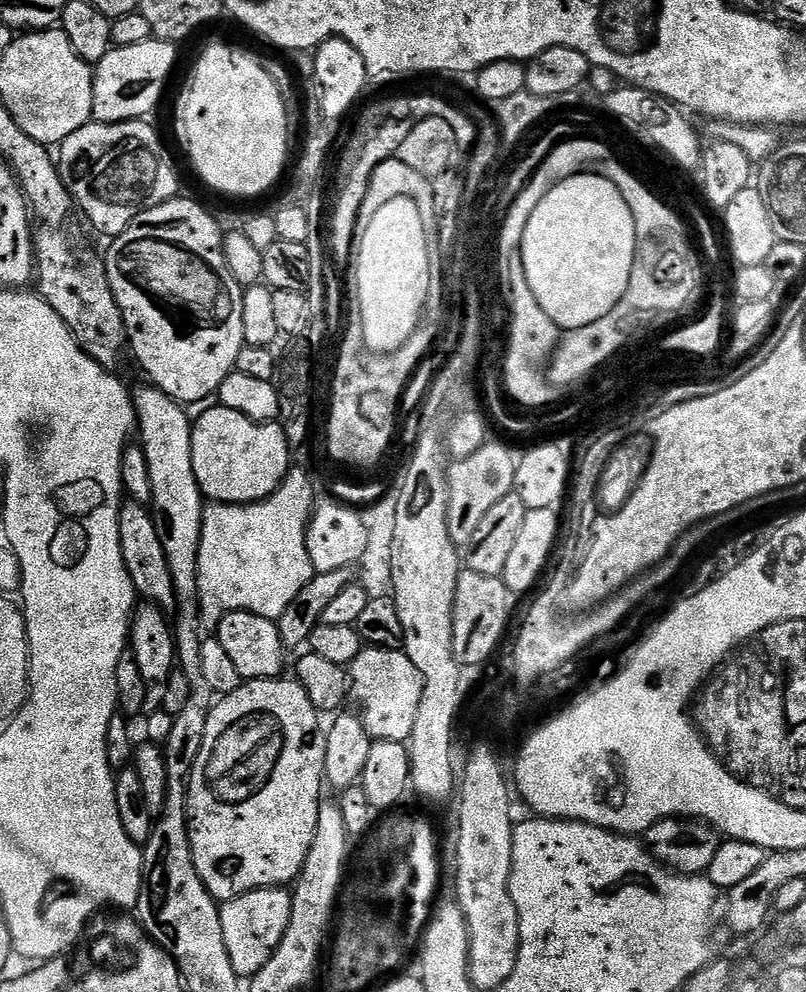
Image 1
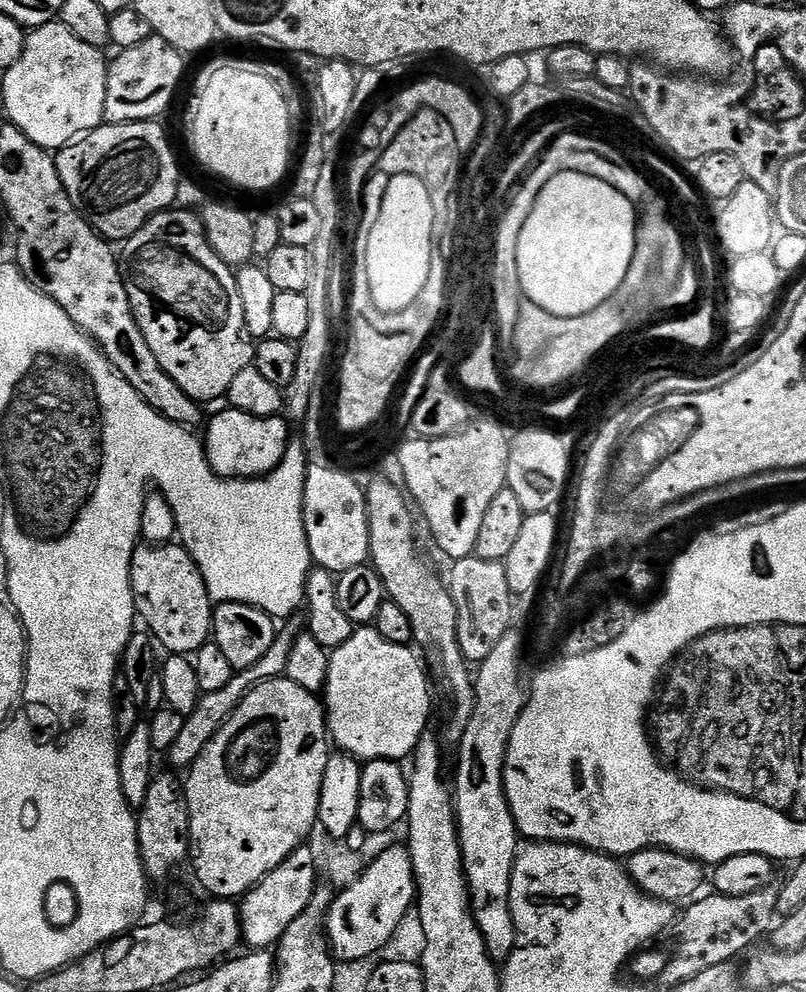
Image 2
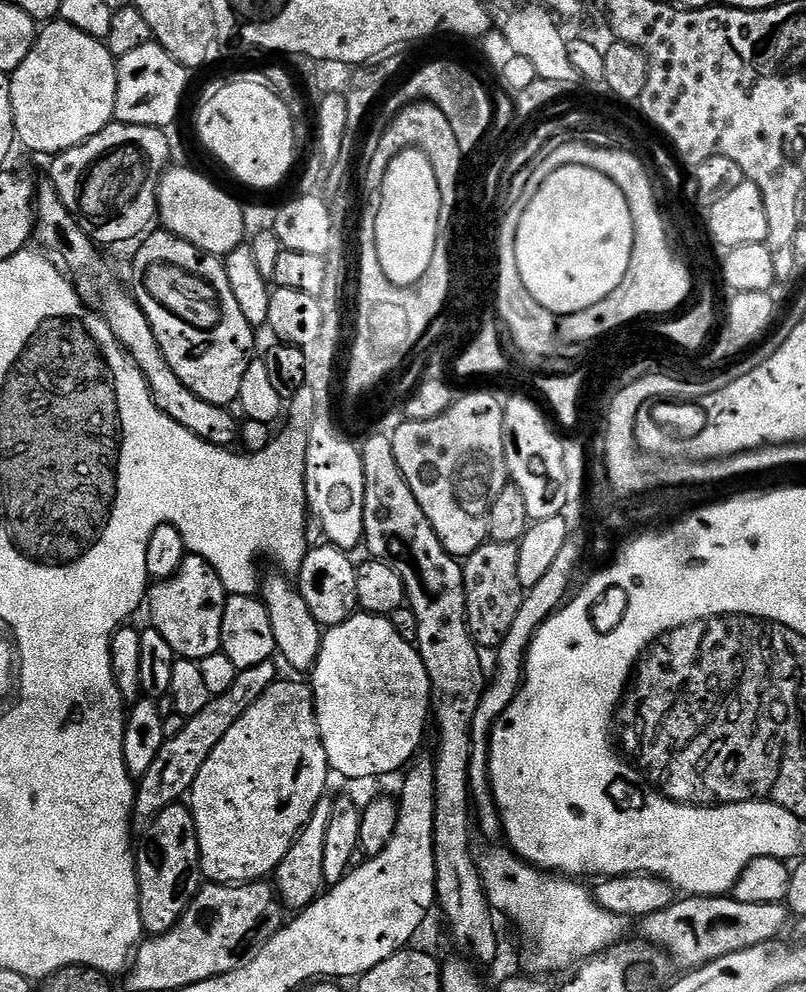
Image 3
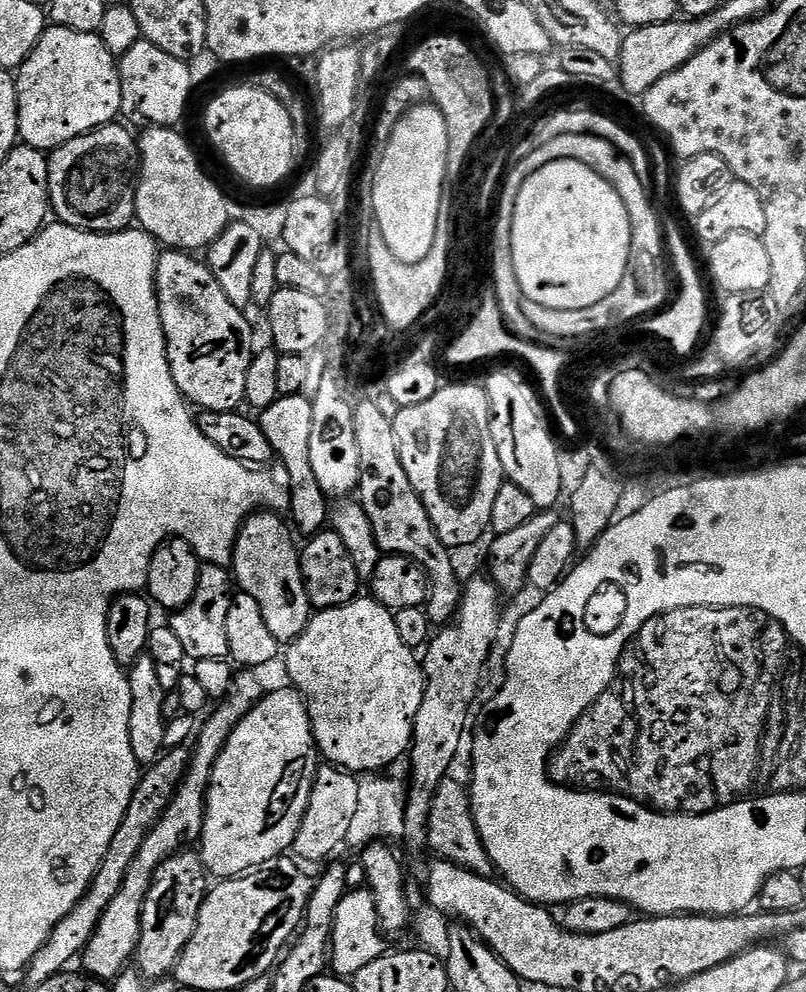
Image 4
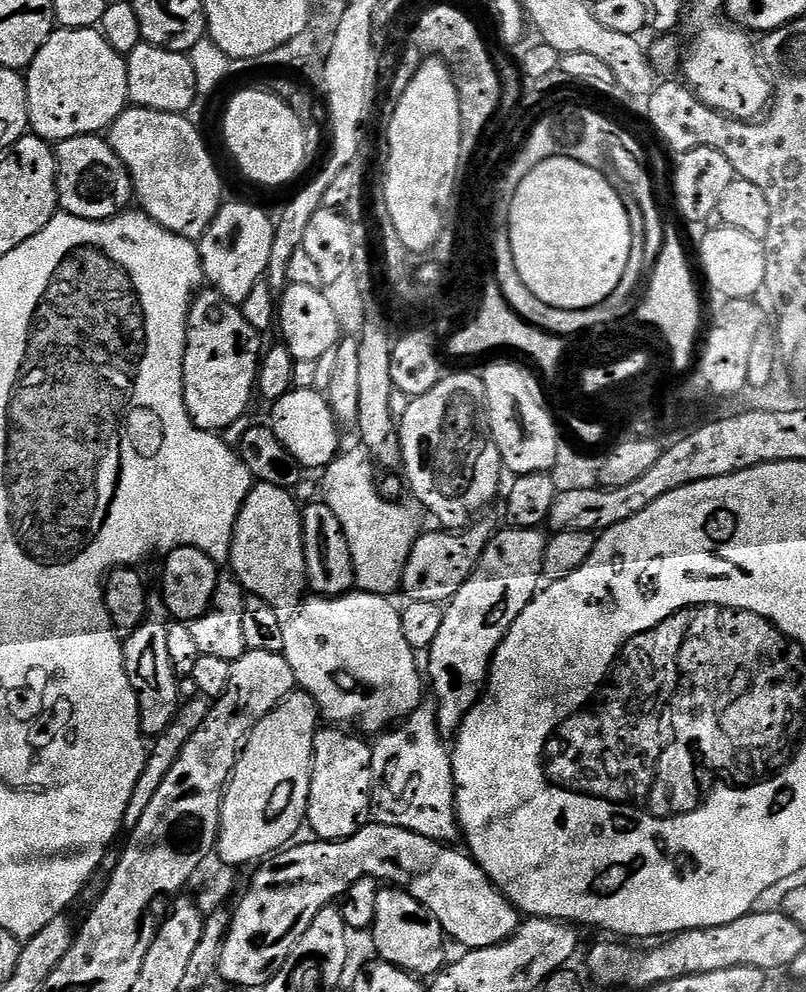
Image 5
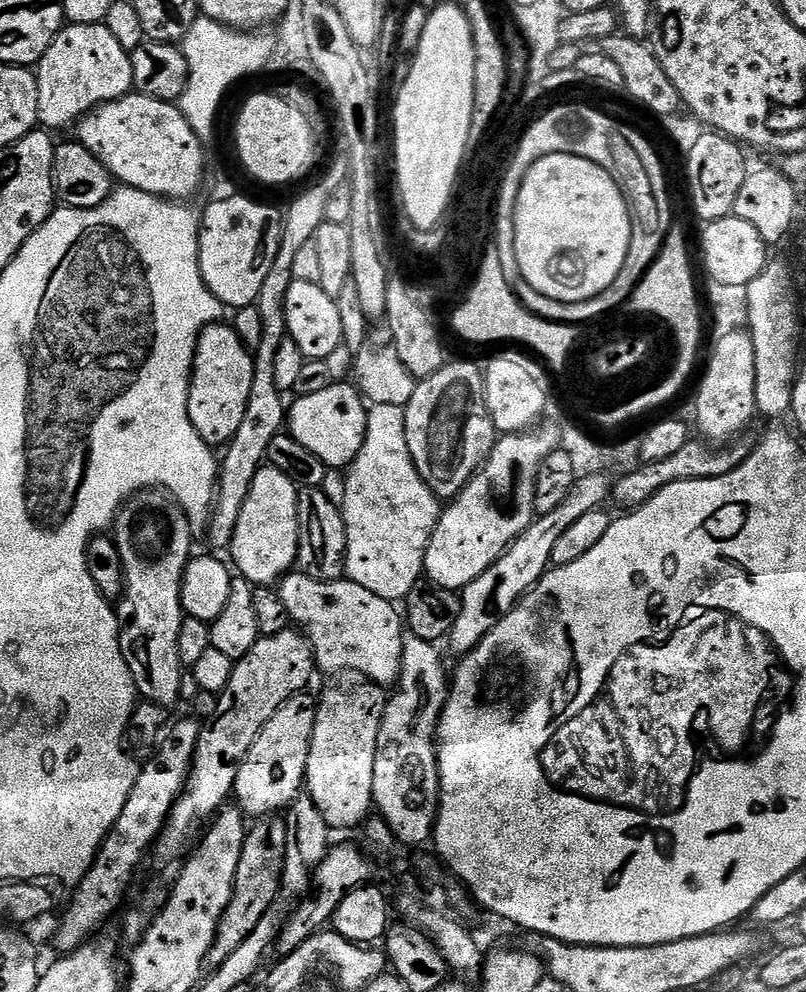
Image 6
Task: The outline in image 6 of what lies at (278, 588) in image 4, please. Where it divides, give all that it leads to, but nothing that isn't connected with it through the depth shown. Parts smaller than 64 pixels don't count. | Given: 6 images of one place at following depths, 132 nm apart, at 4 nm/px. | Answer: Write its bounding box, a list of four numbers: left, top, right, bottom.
[230,466,300,586]

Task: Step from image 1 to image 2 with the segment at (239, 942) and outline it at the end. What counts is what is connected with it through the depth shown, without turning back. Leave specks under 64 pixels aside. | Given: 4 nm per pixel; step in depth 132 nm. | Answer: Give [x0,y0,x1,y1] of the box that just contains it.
[239,846,316,950]

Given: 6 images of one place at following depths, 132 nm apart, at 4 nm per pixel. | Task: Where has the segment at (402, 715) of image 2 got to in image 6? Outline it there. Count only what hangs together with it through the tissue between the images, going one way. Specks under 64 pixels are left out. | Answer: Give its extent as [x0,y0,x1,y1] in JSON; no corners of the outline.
[278,570,406,686]

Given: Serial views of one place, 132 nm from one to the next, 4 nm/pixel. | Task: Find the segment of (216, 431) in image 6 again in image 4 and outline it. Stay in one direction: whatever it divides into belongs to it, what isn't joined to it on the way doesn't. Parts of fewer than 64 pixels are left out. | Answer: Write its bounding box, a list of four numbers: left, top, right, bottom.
[156,250,254,412]

